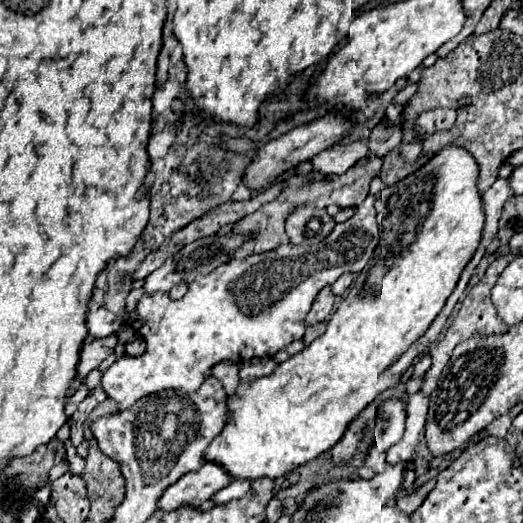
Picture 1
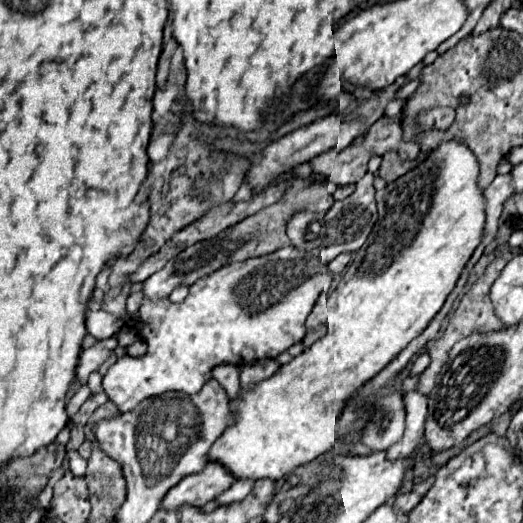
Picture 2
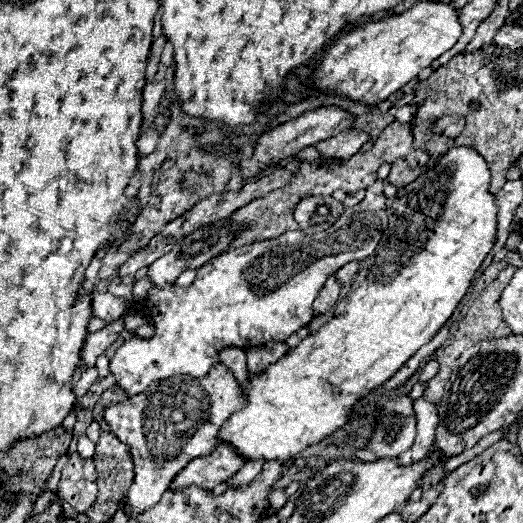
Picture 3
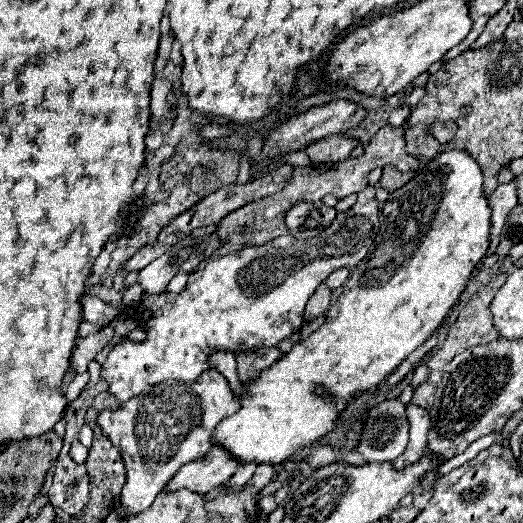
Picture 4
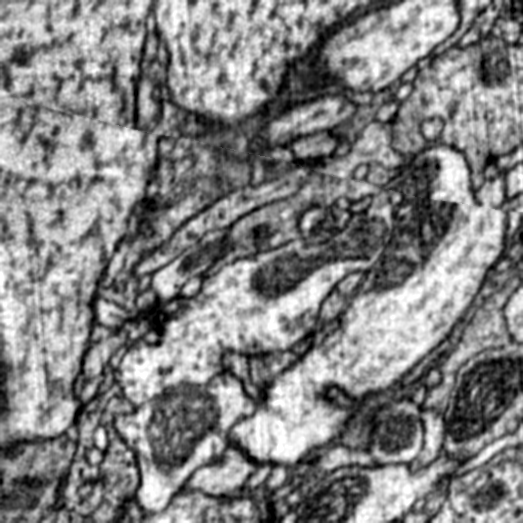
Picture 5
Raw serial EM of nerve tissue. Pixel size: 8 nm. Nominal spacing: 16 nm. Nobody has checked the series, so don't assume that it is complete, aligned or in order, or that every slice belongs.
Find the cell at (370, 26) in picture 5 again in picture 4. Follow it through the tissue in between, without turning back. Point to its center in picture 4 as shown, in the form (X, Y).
(389, 54)

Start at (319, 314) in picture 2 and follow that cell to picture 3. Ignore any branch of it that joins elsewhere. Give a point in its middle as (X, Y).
(328, 299)

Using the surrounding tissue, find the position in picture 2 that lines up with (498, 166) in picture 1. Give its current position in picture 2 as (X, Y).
(497, 164)

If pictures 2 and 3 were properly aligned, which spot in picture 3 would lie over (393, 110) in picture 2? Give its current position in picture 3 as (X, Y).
(403, 117)

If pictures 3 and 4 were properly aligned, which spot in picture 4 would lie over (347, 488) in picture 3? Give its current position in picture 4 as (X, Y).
(338, 493)

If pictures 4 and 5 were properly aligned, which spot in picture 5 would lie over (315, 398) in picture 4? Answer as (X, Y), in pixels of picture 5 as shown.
(329, 401)

